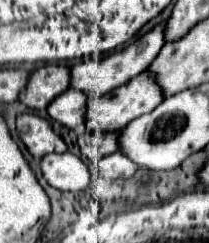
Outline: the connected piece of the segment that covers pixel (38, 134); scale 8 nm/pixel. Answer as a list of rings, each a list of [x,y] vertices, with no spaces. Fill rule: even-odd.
[[[35,114],[17,116],[17,136],[35,158],[43,158],[51,152],[61,154],[67,150],[67,144],[61,140],[59,134],[53,132],[49,120]]]

